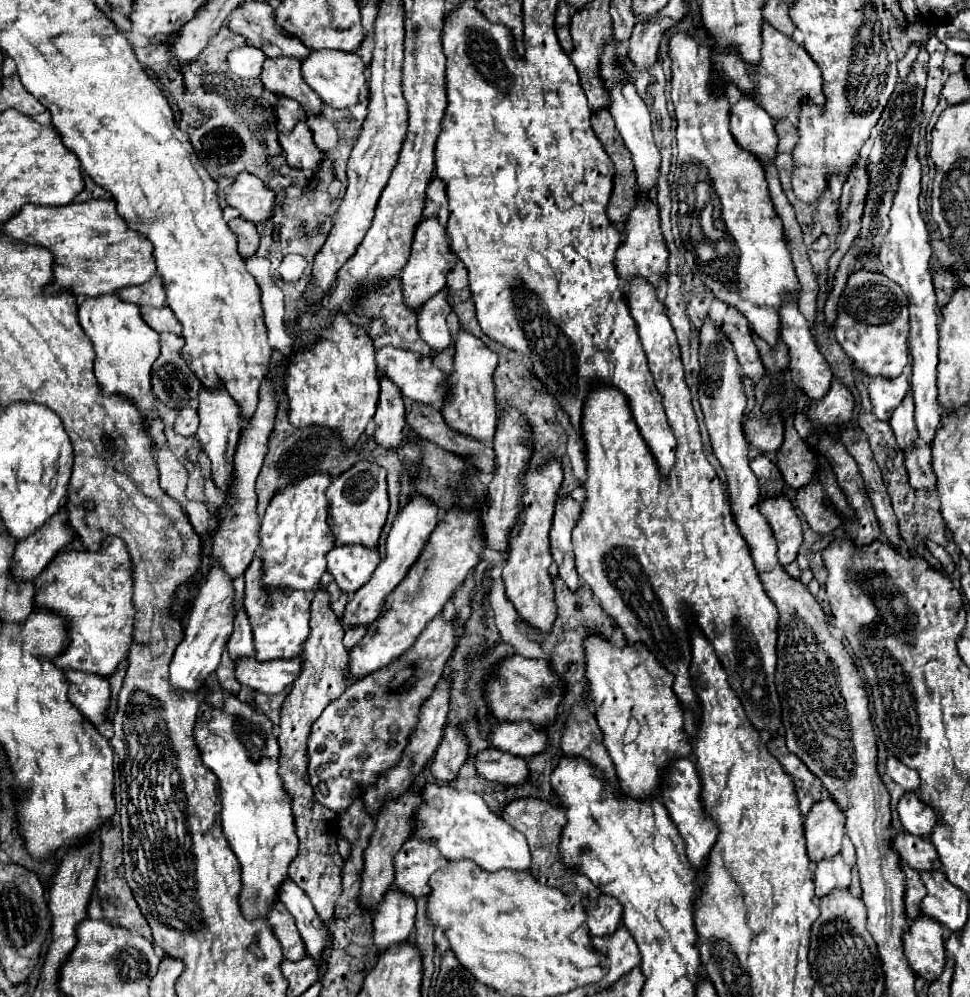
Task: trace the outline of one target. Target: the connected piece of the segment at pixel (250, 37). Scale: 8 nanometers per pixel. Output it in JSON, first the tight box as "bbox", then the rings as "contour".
{"bbox":[227,1,309,61],"contour":[[[245,1],[237,11],[231,13],[227,23],[235,33],[241,33],[249,45],[265,51],[267,57],[297,57],[297,61],[305,61],[309,49],[297,37],[283,33],[279,29],[273,7],[267,1]]]}

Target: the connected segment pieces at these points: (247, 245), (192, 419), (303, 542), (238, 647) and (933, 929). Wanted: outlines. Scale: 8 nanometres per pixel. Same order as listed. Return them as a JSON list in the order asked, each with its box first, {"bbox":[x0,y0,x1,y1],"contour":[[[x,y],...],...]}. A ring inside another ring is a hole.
[{"bbox":[229,217,259,257],"contour":[[[235,217],[229,221],[229,227],[233,229],[233,233],[237,235],[237,243],[239,243],[239,253],[243,257],[251,257],[255,255],[257,247],[259,247],[259,233],[257,227],[251,225],[249,221]]]},{"bbox":[175,407,199,437],"contour":[[[183,407],[177,415],[177,421],[175,421],[175,431],[179,435],[185,435],[185,437],[193,437],[197,433],[197,425],[199,425],[199,417],[197,417],[197,411],[193,407]]]},{"bbox":[261,473,335,591],"contour":[[[313,473],[283,491],[279,491],[261,521],[261,563],[263,563],[263,589],[301,589],[315,591],[325,573],[327,551],[335,547],[333,535],[327,525],[327,497],[325,491],[331,483],[327,473]]]},{"bbox":[227,607,255,659],"contour":[[[239,607],[235,613],[235,623],[233,623],[233,635],[227,643],[231,659],[237,659],[241,655],[245,657],[255,657],[255,647],[253,647],[253,633],[251,625],[247,621],[245,607]]]},{"bbox":[903,917,945,981],"contour":[[[917,917],[907,933],[903,935],[905,955],[911,969],[927,979],[935,981],[945,965],[945,947],[943,947],[943,929],[931,917]]]}]

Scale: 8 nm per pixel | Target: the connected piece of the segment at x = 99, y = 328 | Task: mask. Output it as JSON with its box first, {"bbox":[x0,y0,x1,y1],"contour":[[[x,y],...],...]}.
{"bbox":[79,293,159,437],"contour":[[[117,293],[87,297],[79,305],[79,323],[95,349],[95,367],[99,389],[103,395],[123,395],[139,409],[147,435],[151,437],[151,427],[155,423],[157,409],[155,397],[151,393],[151,367],[159,357],[159,333],[143,323],[139,307],[123,303]]]}

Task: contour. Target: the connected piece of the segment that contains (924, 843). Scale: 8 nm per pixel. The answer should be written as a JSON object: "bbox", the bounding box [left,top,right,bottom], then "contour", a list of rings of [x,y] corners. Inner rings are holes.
{"bbox":[891,831,941,871],"contour":[[[901,831],[891,839],[891,847],[899,853],[901,861],[905,861],[915,871],[941,869],[937,851],[927,837],[917,837],[907,831]]]}

